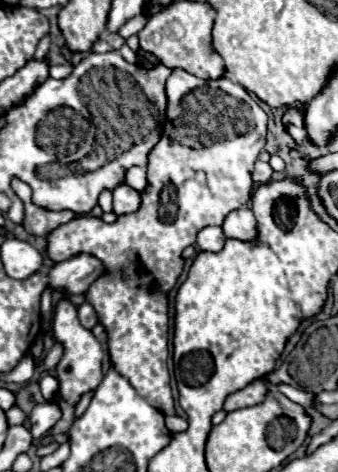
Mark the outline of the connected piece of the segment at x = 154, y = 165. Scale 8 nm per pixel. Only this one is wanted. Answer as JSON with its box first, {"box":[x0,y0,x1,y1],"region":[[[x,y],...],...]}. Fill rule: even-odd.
{"box":[46,69,268,415],"region":[[[172,69],[166,81],[166,123],[160,141],[148,155],[148,185],[142,191],[142,203],[136,213],[120,215],[114,223],[104,223],[92,215],[80,215],[48,233],[46,253],[58,263],[80,253],[102,261],[104,271],[84,293],[86,303],[92,303],[98,321],[108,335],[108,353],[112,367],[130,381],[140,397],[152,407],[174,415],[174,399],[168,375],[168,293],[176,287],[184,271],[182,251],[196,243],[196,233],[208,225],[222,225],[224,217],[240,209],[252,195],[252,167],[266,143],[268,115],[242,85],[228,77],[198,79],[184,69]]]}

